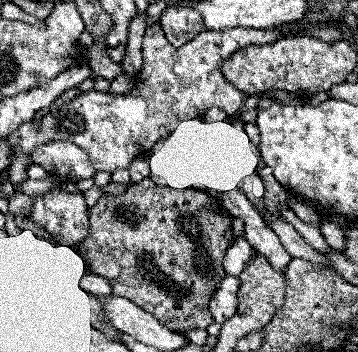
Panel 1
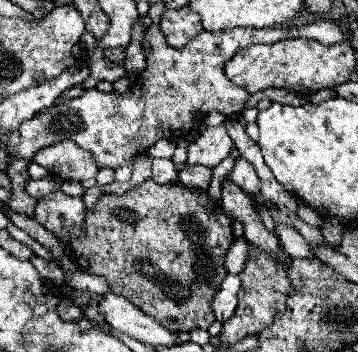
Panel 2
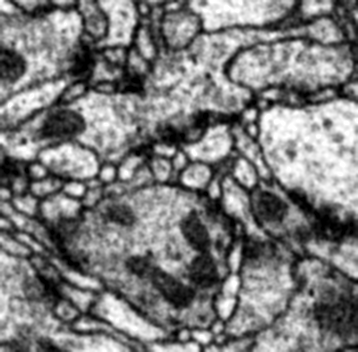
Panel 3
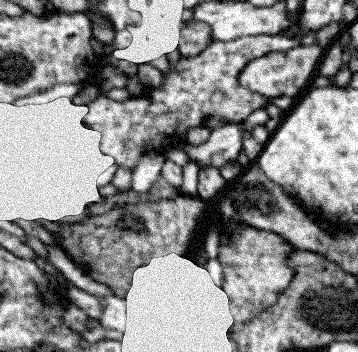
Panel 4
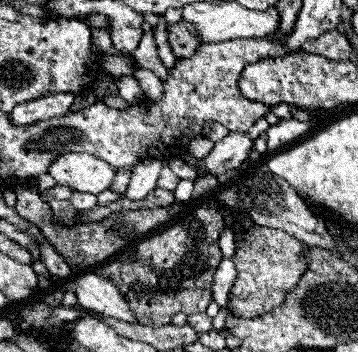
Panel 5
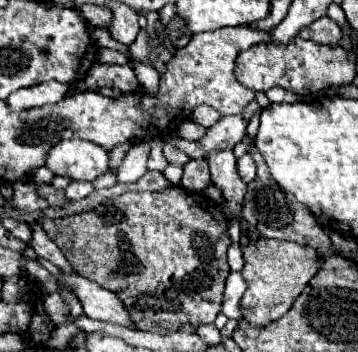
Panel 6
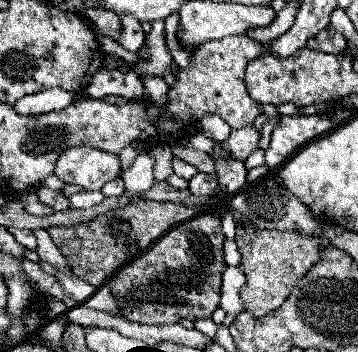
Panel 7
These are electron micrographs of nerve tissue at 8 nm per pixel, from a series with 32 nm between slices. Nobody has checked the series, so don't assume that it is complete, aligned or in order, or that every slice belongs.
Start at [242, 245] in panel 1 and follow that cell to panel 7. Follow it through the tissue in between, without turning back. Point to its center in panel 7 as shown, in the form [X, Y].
[233, 258]

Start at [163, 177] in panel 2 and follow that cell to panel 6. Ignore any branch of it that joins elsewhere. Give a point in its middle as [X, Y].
[157, 162]

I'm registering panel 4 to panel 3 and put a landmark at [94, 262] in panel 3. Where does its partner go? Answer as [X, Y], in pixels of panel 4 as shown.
[105, 269]

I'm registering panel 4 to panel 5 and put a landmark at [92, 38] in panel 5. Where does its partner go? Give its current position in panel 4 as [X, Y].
[95, 34]

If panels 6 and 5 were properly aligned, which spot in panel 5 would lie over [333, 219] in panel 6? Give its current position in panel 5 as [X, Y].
[328, 210]

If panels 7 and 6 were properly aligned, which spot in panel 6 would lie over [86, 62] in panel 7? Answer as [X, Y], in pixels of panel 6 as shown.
[81, 55]

